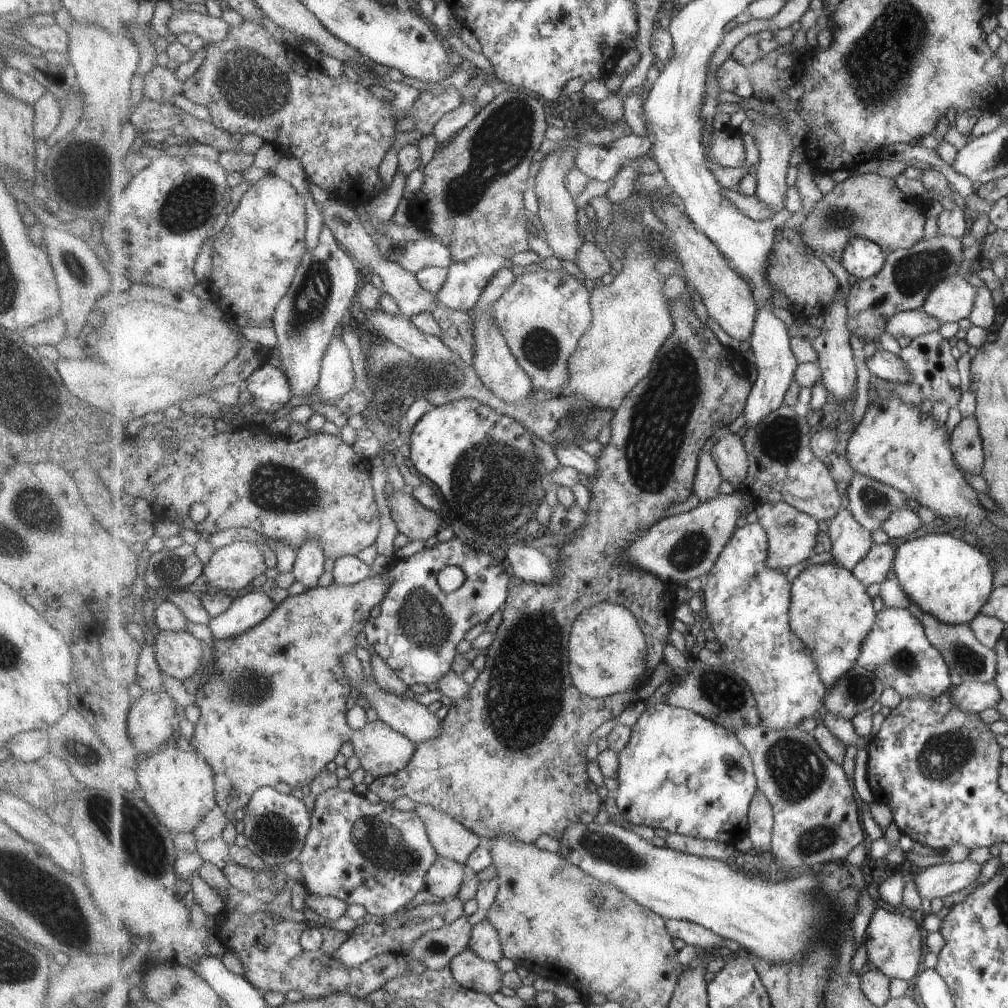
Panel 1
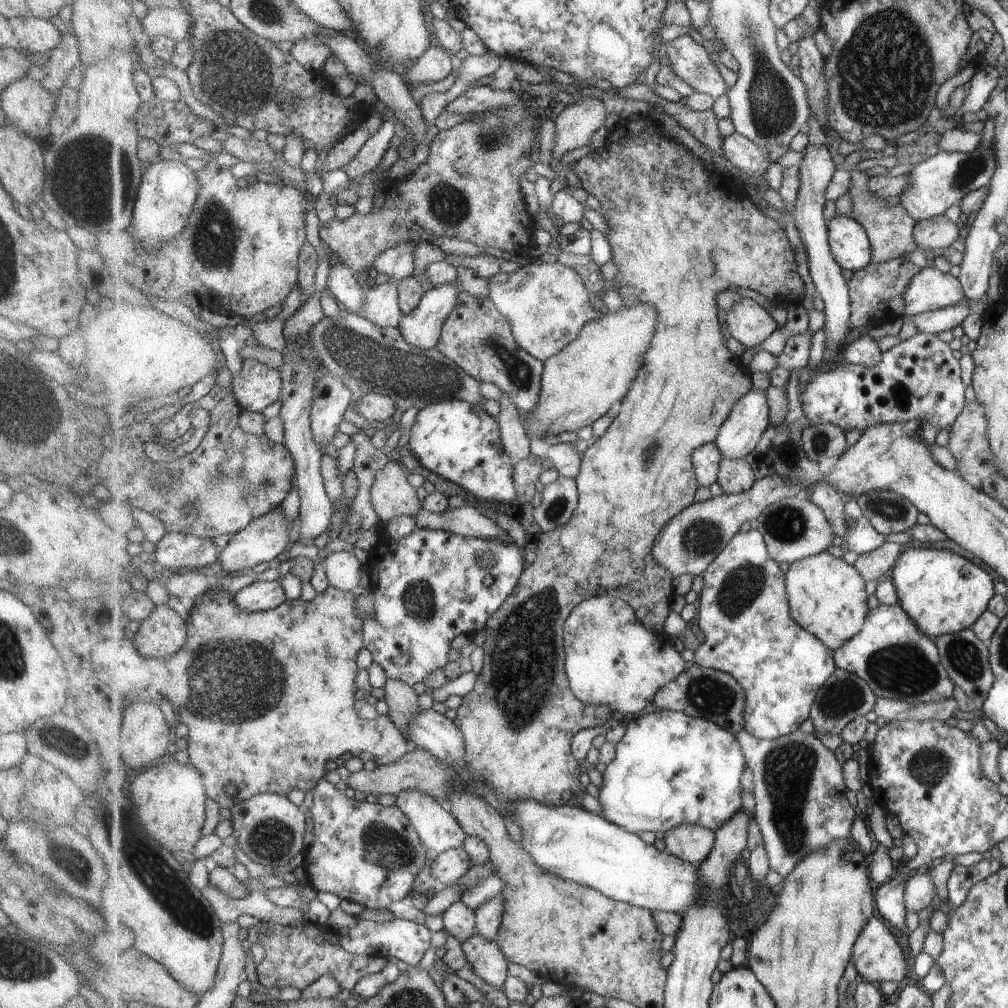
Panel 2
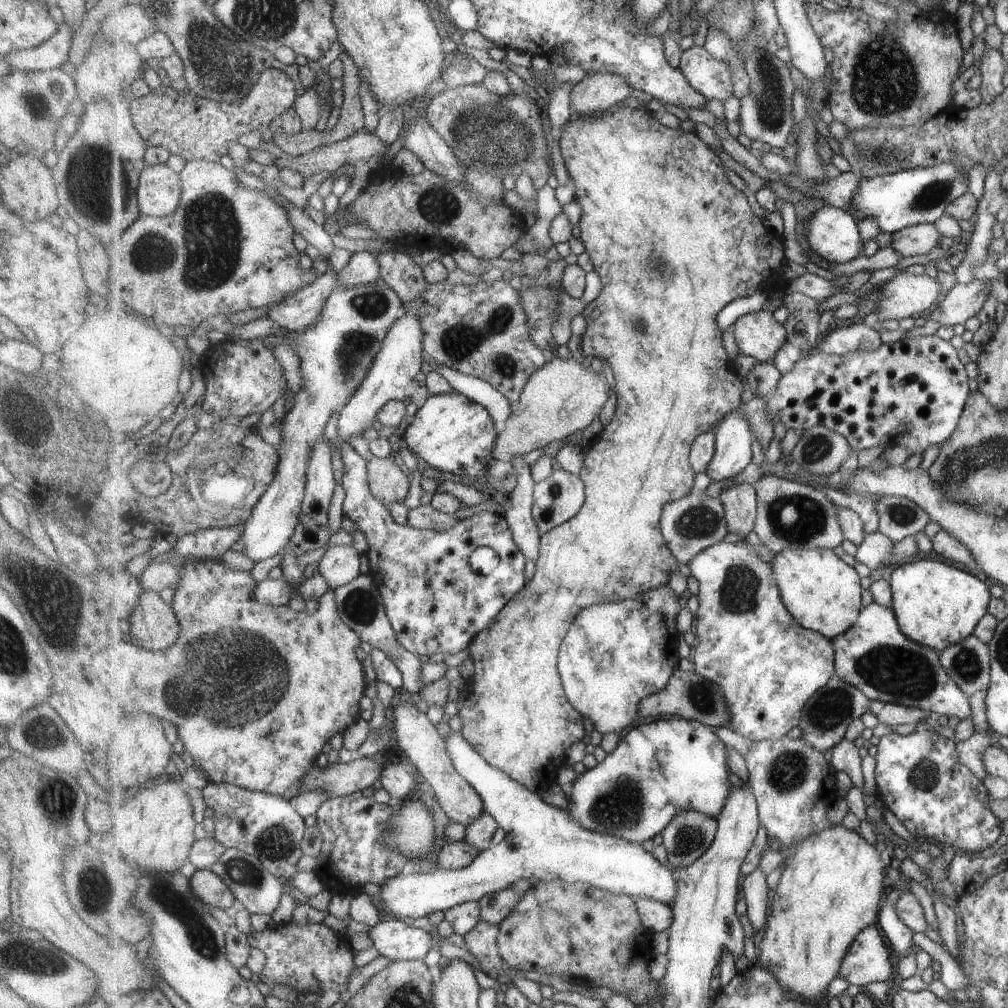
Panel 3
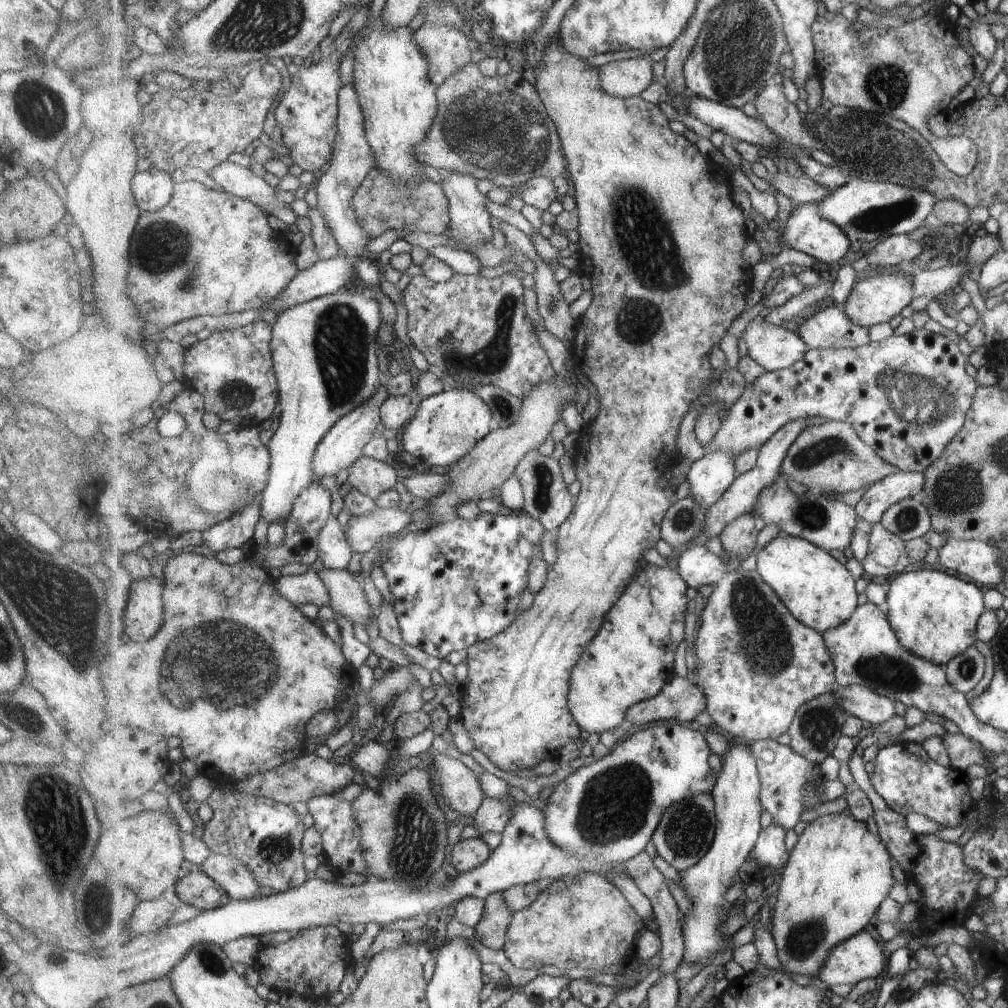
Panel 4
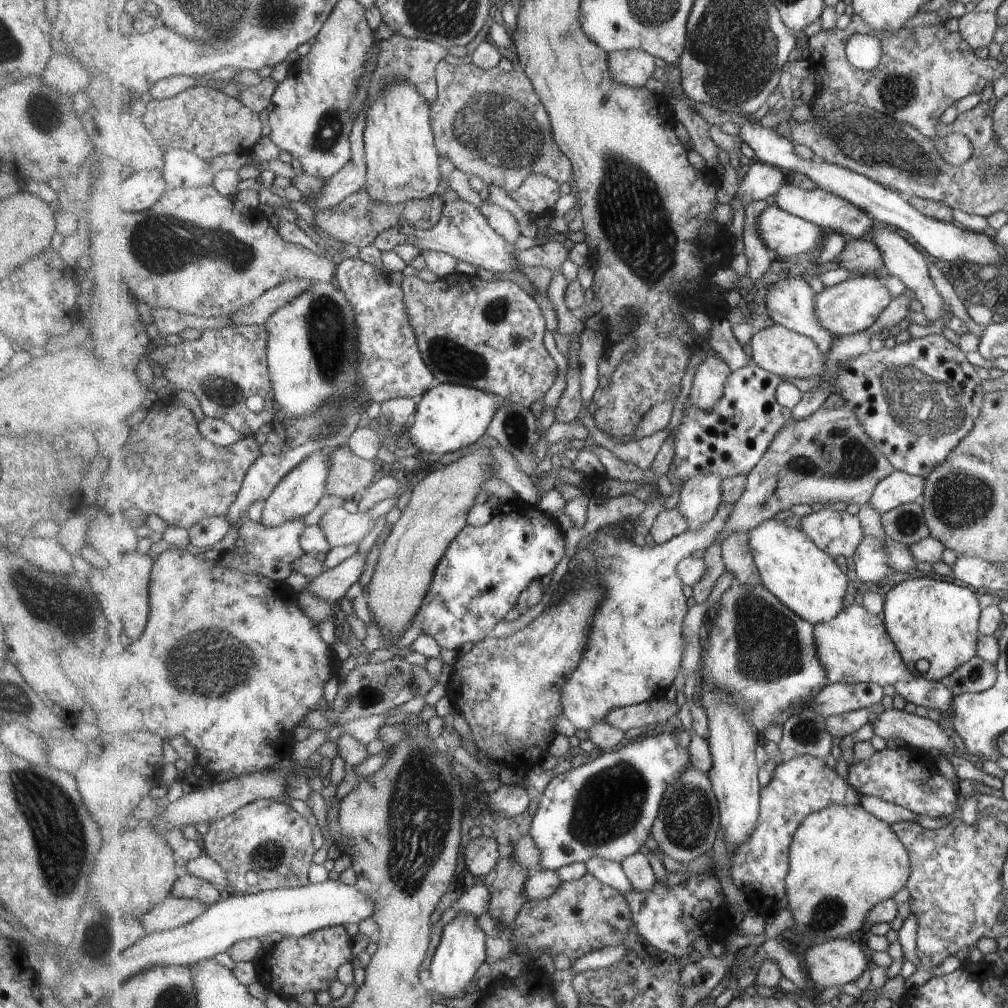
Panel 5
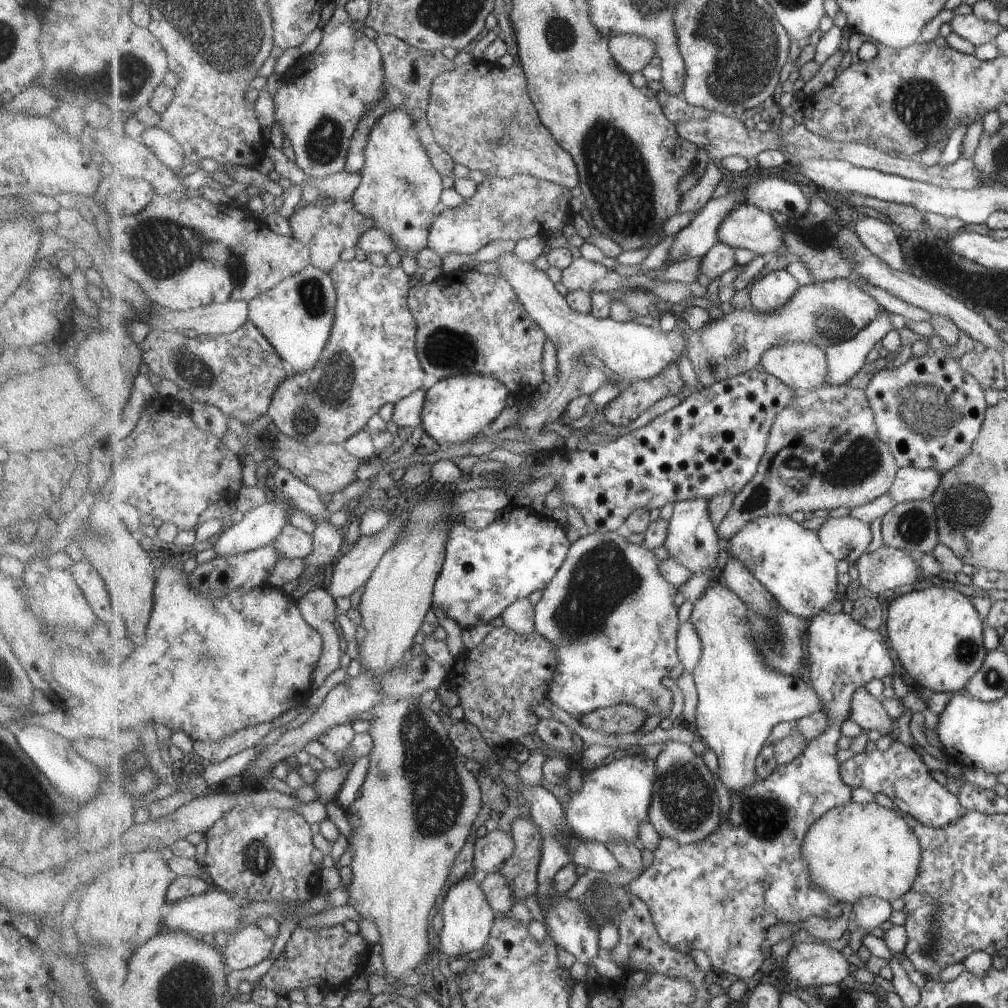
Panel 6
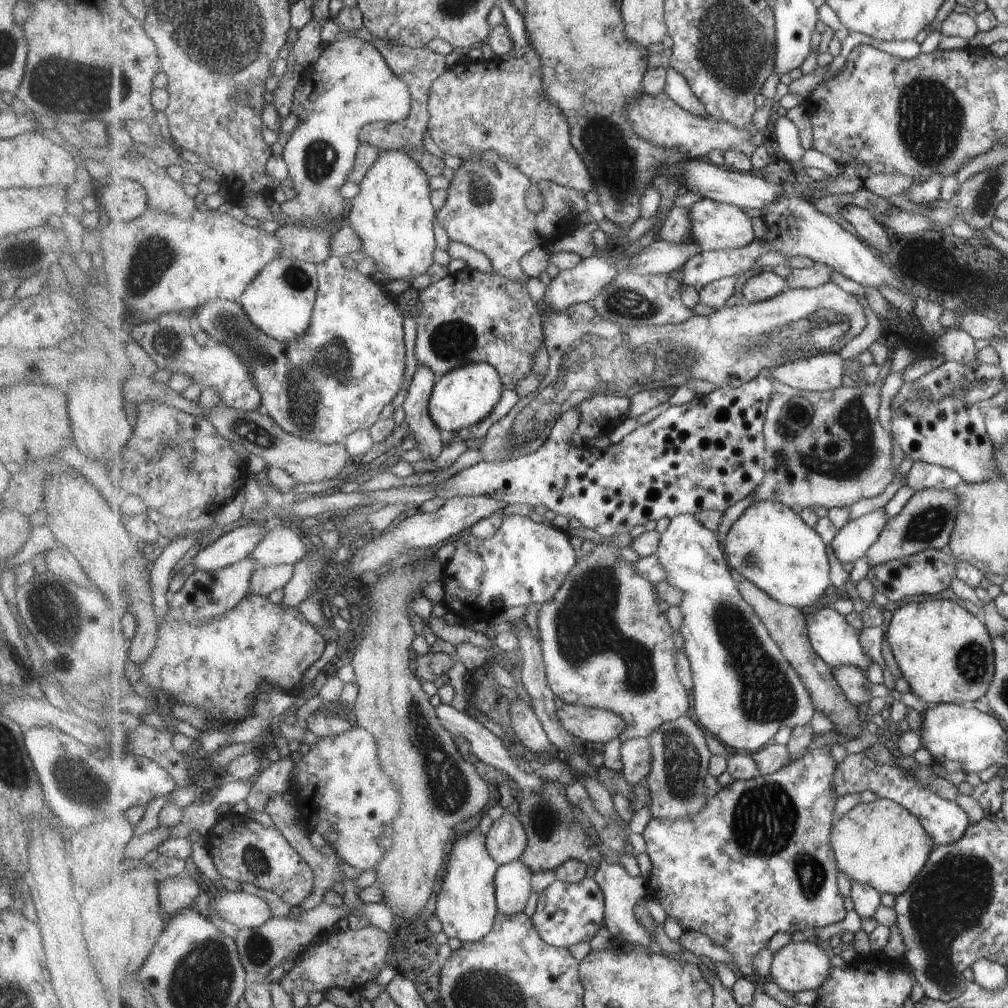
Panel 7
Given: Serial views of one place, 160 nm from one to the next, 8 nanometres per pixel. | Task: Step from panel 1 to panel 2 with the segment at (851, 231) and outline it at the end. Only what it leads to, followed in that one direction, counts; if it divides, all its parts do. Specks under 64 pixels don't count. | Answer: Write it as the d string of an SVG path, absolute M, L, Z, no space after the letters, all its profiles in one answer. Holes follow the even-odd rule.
M855 172L853 174L853 188L849 190L849 198L851 198L851 211L847 214L849 218L857 220L872 242L873 260L871 263L881 264L904 256L908 252L920 250L919 244L915 242L915 228L919 224L919 220L915 220L909 210L903 204L895 204L887 208L885 198L877 198L869 186L871 186L872 178L869 178L865 172Z

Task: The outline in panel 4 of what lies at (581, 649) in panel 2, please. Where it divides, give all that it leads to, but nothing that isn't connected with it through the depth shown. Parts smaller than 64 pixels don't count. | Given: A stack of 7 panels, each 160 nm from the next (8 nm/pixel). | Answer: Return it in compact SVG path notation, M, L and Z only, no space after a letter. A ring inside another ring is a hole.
M674 548L673 558L667 558L667 566L647 564L637 572L637 578L625 594L621 596L609 616L605 618L605 624L601 632L595 636L595 640L585 648L583 658L577 662L577 666L571 672L569 680L568 706L575 721L581 730L589 734L603 734L609 730L619 728L621 724L628 722L627 712L635 704L654 698L675 676L675 654L685 637L685 614L687 614L687 590L689 586L678 569L679 558L688 548Z

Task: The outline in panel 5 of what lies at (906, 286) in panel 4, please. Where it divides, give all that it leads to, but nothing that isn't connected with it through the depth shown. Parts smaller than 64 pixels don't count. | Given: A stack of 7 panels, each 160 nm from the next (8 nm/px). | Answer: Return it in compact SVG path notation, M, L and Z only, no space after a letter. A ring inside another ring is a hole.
M867 274L825 287L817 294L815 306L817 306L817 318L821 320L823 328L829 328L829 332L835 336L845 337L861 334L869 330L873 324L877 324L877 318L889 308L889 304L892 304L894 299L883 279Z

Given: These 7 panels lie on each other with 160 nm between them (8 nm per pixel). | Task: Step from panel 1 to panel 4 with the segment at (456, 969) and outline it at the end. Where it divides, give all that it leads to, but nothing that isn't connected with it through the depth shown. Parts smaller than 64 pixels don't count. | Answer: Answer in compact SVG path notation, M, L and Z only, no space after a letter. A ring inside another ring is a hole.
M493 892L486 899L484 916L479 925L474 928L474 936L477 936L491 950L497 950L497 952L504 950L513 914L505 904L503 892Z

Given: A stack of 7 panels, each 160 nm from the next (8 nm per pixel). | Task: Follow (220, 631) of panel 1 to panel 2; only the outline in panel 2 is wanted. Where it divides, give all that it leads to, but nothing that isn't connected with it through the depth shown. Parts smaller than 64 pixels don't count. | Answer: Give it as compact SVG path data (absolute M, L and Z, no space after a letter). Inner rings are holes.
M256 581L239 590L233 600L239 604L239 608L247 612L263 612L281 606L288 597L280 581Z

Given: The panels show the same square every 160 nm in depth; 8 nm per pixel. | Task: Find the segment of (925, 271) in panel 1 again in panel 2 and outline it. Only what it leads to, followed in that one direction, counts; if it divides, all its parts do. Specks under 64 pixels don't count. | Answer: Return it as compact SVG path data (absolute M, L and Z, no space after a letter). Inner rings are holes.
M899 256L881 264L871 263L871 266L854 272L849 281L850 296L852 303L851 323L855 328L871 327L875 322L885 319L889 310L905 312L905 290L911 284L911 280L921 272L923 268L909 262L904 256Z

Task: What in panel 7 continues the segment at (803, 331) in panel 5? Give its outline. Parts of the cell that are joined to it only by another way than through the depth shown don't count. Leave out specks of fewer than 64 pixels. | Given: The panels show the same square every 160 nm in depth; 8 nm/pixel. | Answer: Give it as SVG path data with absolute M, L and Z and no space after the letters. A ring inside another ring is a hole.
M763 271L745 283L742 294L746 302L766 301L789 288L786 278L777 276L773 271Z

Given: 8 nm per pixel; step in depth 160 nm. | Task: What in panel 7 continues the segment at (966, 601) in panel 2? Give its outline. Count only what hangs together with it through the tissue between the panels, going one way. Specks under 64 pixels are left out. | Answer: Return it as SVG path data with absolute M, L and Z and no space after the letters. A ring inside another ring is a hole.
M935 598L900 606L895 610L886 632L886 639L891 644L901 675L909 684L911 692L928 707L943 703L969 706L969 702L985 698L996 675L996 652L992 637L987 625L979 622L968 610L961 608L959 603Z

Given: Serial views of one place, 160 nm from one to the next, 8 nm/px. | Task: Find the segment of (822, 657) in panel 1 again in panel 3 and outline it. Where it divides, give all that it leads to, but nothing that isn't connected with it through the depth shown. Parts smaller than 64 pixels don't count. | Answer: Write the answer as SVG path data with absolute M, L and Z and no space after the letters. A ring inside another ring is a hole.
M821 548L788 549L774 556L771 562L785 607L805 629L819 632L831 640L843 636L857 624L863 610L861 576L854 567L845 564L833 550Z

